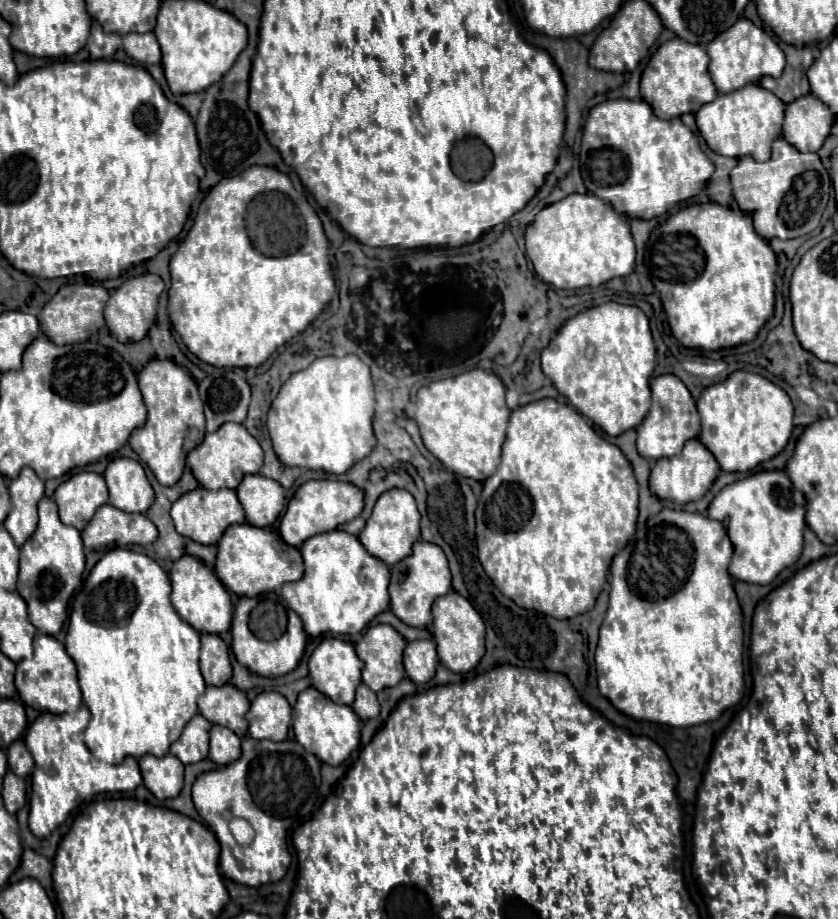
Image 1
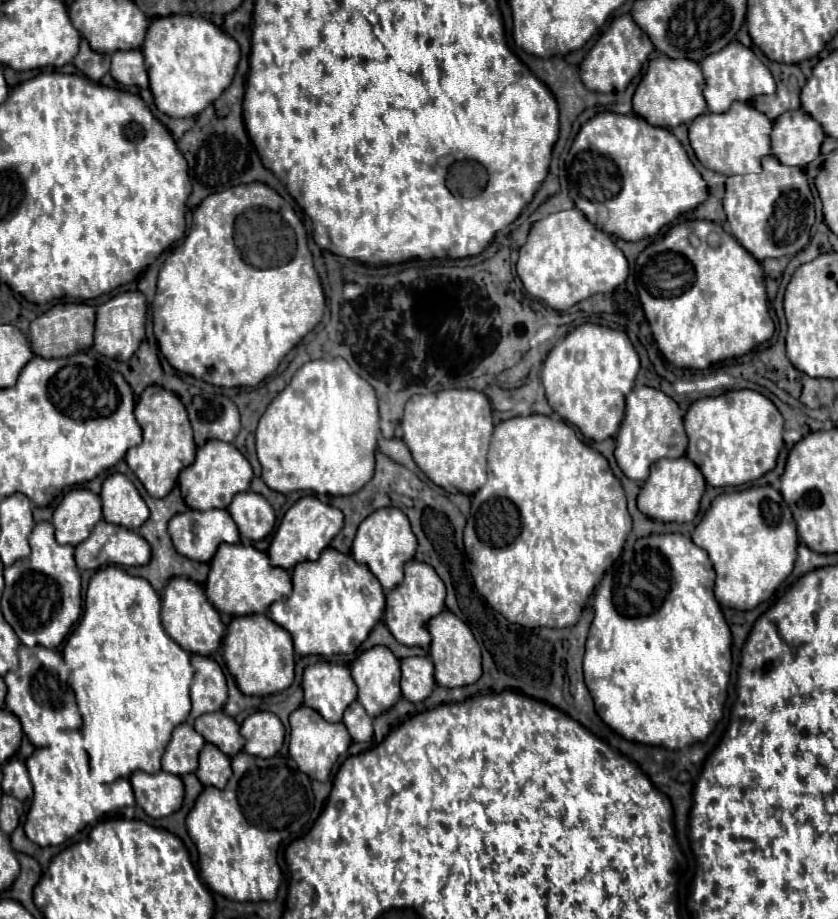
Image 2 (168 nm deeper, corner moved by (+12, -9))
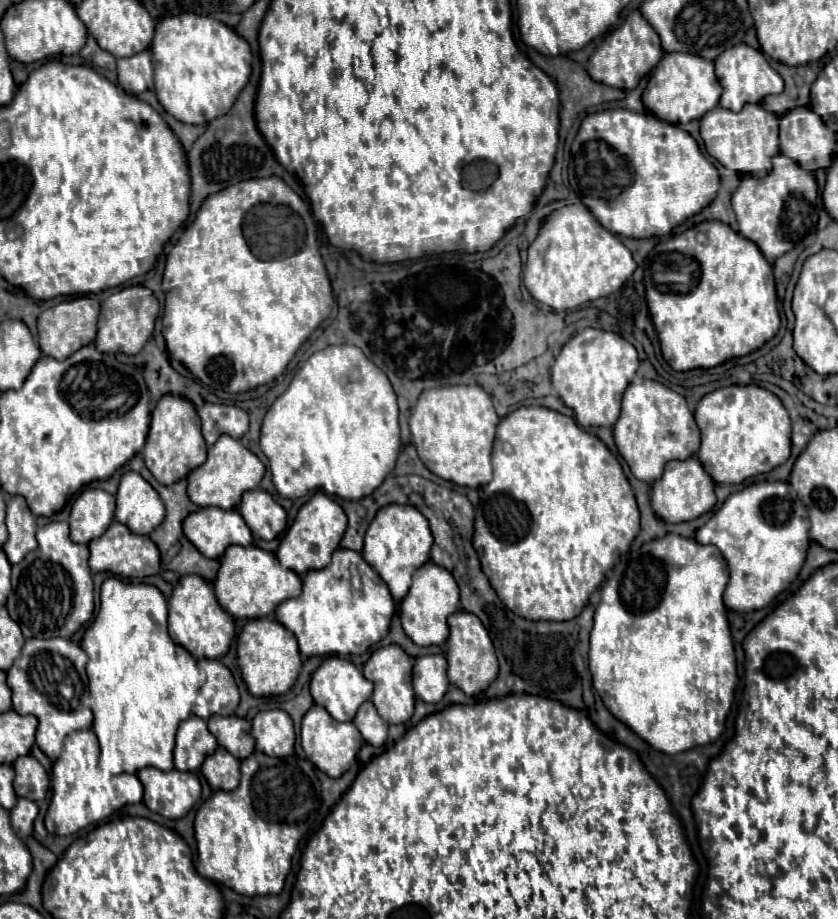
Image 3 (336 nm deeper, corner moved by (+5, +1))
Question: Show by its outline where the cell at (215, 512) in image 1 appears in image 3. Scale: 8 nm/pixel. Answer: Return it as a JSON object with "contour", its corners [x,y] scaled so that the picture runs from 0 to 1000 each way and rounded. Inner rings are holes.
{"contour":[[[237,553],[218,566],[223,588],[247,607],[264,607],[271,592],[300,592],[300,577],[283,555]]]}

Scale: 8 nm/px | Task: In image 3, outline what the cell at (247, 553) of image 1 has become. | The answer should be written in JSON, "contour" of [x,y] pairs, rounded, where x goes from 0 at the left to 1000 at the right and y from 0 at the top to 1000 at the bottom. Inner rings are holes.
{"contour":[[[273,594],[264,607],[264,618],[254,633],[259,653],[268,666],[280,672],[300,675],[300,670],[321,670],[328,659],[359,644],[359,627],[350,620],[335,618],[326,601],[307,594]]]}

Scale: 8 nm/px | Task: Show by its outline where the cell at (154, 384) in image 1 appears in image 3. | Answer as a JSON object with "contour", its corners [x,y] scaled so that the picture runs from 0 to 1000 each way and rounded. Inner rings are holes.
{"contour":[[[197,429],[180,448],[180,464],[171,487],[173,507],[190,527],[204,529],[206,524],[221,520],[230,509],[242,505],[245,498],[247,498],[247,483],[240,474],[240,464],[233,442],[216,431]]]}

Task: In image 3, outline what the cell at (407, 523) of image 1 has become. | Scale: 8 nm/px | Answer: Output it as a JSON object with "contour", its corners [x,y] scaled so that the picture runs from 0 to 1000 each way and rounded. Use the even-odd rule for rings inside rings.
{"contour":[[[464,548],[447,559],[445,568],[436,579],[433,607],[459,631],[467,649],[471,649],[471,653],[476,655],[481,653],[481,649],[486,646],[486,640],[490,638],[493,622],[512,609],[514,592],[517,592],[517,583],[514,583],[510,564],[495,551]]]}

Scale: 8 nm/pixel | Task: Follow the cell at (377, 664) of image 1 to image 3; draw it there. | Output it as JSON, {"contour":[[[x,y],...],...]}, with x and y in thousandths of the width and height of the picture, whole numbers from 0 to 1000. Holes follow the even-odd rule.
{"contour":[[[464,701],[457,705],[450,705],[443,716],[433,725],[433,736],[445,744],[445,766],[450,775],[462,783],[464,788],[479,788],[486,786],[493,777],[493,766],[495,766],[495,755],[493,755],[493,744],[490,744],[490,727],[493,727],[493,716],[483,712],[483,707],[474,701]]]}

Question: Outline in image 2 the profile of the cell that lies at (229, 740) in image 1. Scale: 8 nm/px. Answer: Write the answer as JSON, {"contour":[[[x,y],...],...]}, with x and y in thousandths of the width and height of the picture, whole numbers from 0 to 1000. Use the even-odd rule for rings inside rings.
{"contour":[[[246,810],[239,818],[239,836],[234,844],[243,855],[258,855],[265,860],[272,847],[277,844],[274,825],[267,818],[263,818],[255,810]]]}

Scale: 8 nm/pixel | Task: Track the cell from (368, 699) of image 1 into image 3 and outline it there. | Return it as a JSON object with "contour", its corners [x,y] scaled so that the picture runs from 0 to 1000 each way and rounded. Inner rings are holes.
{"contour":[[[433,764],[424,777],[424,790],[428,792],[431,801],[445,810],[445,812],[455,812],[462,803],[462,786],[452,779],[450,770],[445,768],[445,764]]]}

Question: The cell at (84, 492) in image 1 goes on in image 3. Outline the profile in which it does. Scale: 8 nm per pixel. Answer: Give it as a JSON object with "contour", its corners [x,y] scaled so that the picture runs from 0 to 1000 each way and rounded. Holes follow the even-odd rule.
{"contour":[[[121,531],[99,533],[85,551],[82,572],[85,588],[94,592],[109,590],[113,583],[121,583],[132,570],[137,557],[137,540]]]}

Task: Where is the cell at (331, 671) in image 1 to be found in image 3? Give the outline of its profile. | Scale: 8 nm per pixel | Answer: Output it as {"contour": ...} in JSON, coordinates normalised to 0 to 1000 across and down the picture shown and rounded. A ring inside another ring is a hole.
{"contour":[[[405,714],[388,716],[385,723],[371,736],[371,757],[376,766],[385,766],[385,770],[390,770],[390,775],[395,775],[395,779],[405,786],[421,783],[428,766],[433,766],[433,762],[440,762],[443,753],[445,744],[431,733],[431,729],[426,729],[426,725],[419,718]]]}

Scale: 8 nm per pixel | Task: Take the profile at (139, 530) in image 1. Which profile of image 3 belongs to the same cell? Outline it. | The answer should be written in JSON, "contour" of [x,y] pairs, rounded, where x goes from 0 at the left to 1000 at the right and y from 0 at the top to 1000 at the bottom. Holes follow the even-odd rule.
{"contour":[[[132,568],[130,575],[113,588],[106,590],[106,616],[111,622],[132,622],[149,629],[171,629],[190,622],[190,596],[178,583],[159,581],[149,570]]]}

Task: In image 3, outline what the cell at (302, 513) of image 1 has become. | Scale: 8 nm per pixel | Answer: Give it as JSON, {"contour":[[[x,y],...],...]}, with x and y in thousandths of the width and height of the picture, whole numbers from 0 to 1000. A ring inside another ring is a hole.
{"contour":[[[376,535],[371,544],[357,553],[347,575],[335,585],[335,592],[328,601],[331,609],[338,614],[338,618],[347,618],[350,622],[357,622],[357,627],[362,627],[366,620],[388,618],[395,612],[395,603],[405,594],[412,575],[414,575],[414,561],[409,553],[390,538]]]}

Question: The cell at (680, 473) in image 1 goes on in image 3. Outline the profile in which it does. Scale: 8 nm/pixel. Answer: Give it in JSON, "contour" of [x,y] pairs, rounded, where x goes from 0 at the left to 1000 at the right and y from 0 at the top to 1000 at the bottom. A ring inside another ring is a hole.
{"contour":[[[820,498],[820,501],[801,501],[794,505],[794,514],[786,522],[779,524],[777,531],[777,551],[786,564],[794,568],[817,568],[827,566],[841,557],[846,557],[856,542],[853,542],[853,524],[851,520],[841,514],[837,503],[832,498]]]}

